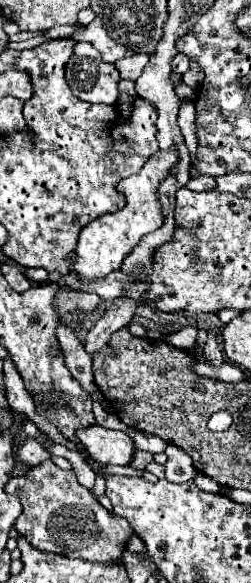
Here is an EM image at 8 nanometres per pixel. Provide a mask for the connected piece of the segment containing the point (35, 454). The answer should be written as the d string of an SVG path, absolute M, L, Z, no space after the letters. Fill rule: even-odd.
M41 431L41 439L35 439L35 437L29 437L23 441L23 445L19 447L19 461L25 465L25 467L37 467L41 465L43 461L51 459L51 453L45 449L43 441L51 441L47 437L47 433Z

